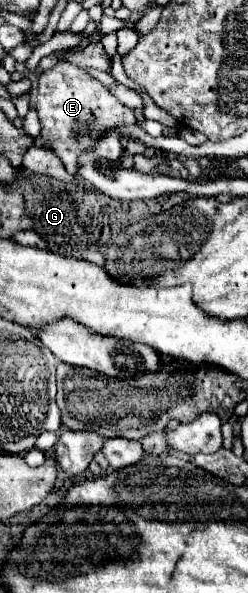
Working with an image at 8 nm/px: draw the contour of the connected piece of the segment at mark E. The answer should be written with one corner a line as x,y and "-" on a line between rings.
58,61
54,69
48,69
40,75
36,111
40,117
42,133
34,139
34,145
54,151
64,163
66,171
72,175
78,175
80,155
94,149
106,131
122,125
136,125
136,117
130,107
122,105
110,93
110,89
98,79
90,77
84,67
72,65
68,61

